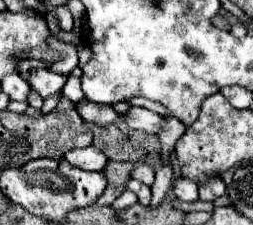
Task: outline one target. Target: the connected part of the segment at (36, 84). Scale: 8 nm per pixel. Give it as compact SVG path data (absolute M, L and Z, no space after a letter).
M35 68L29 72L29 84L31 88L35 88L43 98L61 92L61 88L65 86L65 76L51 72L49 68Z

